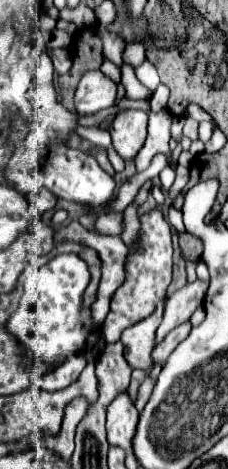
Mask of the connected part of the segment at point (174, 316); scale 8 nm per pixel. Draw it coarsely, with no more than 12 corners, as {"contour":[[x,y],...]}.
{"contour":[[207,281],[177,289],[165,303],[157,343],[203,305]]}

